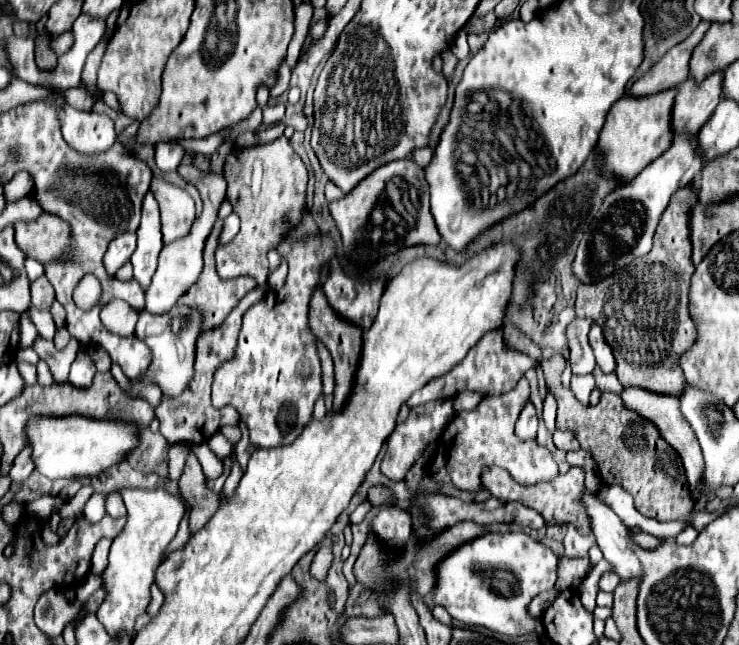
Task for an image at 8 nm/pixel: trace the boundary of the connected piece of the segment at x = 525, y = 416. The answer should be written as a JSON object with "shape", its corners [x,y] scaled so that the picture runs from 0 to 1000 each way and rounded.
{"shape":[[[712,622],[712,628],[704,637],[704,647],[698,653],[698,674],[706,678],[706,681],[723,681],[725,665],[728,665],[725,634],[723,634],[723,628],[717,622]]]}

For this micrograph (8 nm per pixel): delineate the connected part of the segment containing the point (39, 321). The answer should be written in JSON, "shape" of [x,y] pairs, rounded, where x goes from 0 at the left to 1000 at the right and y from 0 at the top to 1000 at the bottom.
{"shape":[[[41,476],[41,479],[38,479],[38,491],[43,495],[43,501],[49,504],[51,516],[54,516],[60,526],[70,526],[70,522],[73,522],[76,507],[73,507],[73,498],[70,498],[70,491],[68,491],[68,482]]]}

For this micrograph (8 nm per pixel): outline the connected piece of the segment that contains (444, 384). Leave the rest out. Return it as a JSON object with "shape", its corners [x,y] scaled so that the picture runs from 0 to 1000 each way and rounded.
{"shape":[[[679,510],[674,513],[666,513],[666,516],[658,516],[647,535],[641,535],[633,550],[612,572],[606,575],[604,581],[593,584],[593,588],[585,588],[582,594],[576,594],[568,606],[563,606],[555,622],[549,625],[555,634],[566,631],[566,628],[574,628],[574,625],[582,625],[582,622],[590,622],[590,619],[612,619],[617,616],[622,606],[650,606],[658,612],[677,612],[677,609],[687,609],[698,600],[698,594],[704,591],[704,584],[714,575],[725,569],[725,560],[717,557],[712,547],[690,538],[687,532],[682,532],[682,519],[679,519]]]}

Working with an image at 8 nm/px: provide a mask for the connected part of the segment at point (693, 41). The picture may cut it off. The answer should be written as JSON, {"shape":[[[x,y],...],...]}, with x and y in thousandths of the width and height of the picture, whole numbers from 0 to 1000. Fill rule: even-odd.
{"shape":[[[950,33],[945,39],[945,45],[936,51],[936,57],[931,57],[920,70],[909,73],[890,95],[890,101],[885,101],[877,113],[871,113],[871,119],[866,119],[855,132],[853,144],[855,147],[885,147],[885,144],[893,144],[893,141],[901,141],[901,138],[912,138],[923,126],[928,126],[931,113],[934,113],[931,98],[934,98],[936,79],[950,64],[950,57],[958,48],[958,42],[961,42],[961,36]]]}

